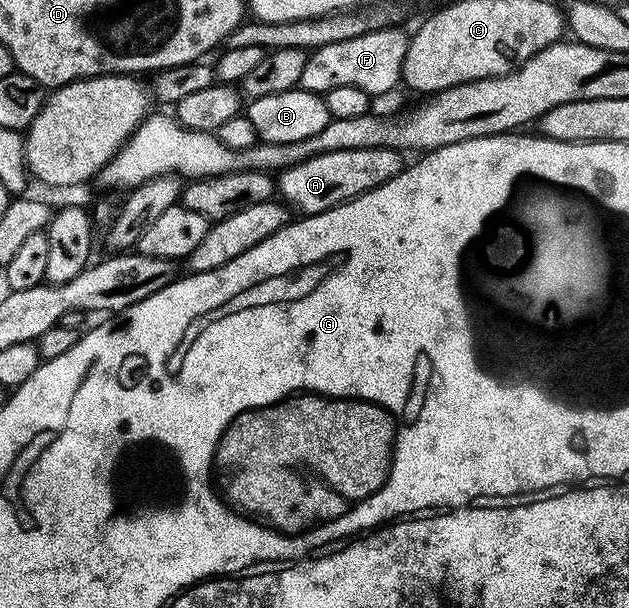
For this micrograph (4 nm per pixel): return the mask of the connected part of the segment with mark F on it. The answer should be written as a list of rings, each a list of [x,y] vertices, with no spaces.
[[[389,26],[362,34],[361,37],[349,38],[342,42],[331,42],[315,49],[309,55],[306,66],[302,66],[302,78],[299,87],[308,92],[321,94],[334,90],[339,85],[354,86],[369,97],[375,98],[401,83],[400,67],[406,58],[409,33],[399,26]]]

